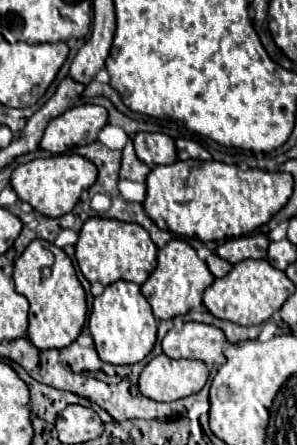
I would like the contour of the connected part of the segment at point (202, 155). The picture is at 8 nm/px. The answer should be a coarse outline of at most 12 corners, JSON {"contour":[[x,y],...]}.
{"contour":[[175,140],[179,160],[211,160],[211,154],[197,142]]}

